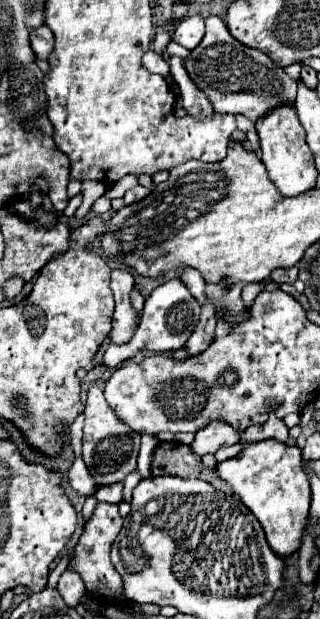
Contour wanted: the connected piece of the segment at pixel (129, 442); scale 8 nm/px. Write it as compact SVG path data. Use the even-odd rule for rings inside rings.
M91 386L89 398L85 402L85 428L83 428L83 460L91 470L97 486L107 486L125 480L129 472L137 466L139 454L139 434L133 432L127 424L123 424L107 400L103 398L103 390L99 386Z

